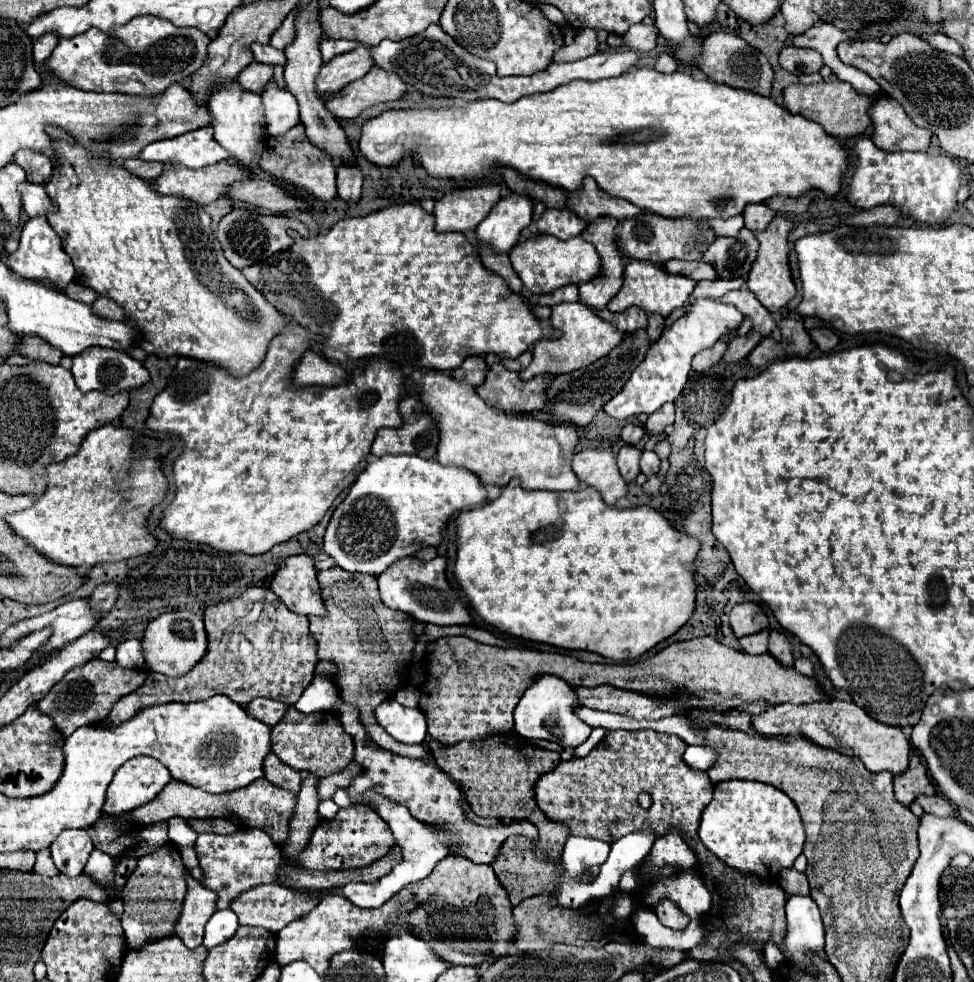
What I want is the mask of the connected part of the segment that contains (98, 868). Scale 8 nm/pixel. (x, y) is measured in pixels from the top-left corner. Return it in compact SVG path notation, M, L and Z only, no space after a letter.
M93 851L87 865L85 865L85 873L95 877L95 881L99 881L101 885L113 885L113 867L115 867L115 859L107 857L103 851Z

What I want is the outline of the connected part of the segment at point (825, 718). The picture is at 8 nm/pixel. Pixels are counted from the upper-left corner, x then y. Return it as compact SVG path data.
M831 697L827 701L815 701L815 703L803 703L803 705L775 705L759 715L755 715L755 727L763 735L779 735L779 733L793 733L801 731L811 741L815 741L821 747L839 751L849 757L859 757L867 771L879 773L887 771L891 775L901 775L909 769L909 755L911 755L911 743L905 737L905 733L897 727L887 727L875 719L871 719L861 707L855 707L855 703Z

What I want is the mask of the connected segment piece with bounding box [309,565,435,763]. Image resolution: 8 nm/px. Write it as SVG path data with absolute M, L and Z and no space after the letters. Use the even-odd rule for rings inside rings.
M331 567L325 571L317 573L317 581L321 587L321 595L323 595L323 603L327 607L327 615L323 617L309 617L311 623L311 635L317 641L317 657L319 661L331 661L337 667L337 675L335 675L335 685L341 693L341 699L347 701L349 705L355 705L359 709L359 721L365 727L369 739L373 739L379 747L403 755L403 757L413 757L413 759L421 759L425 763L435 763L435 759L423 749L423 745L405 745L397 739L393 739L377 721L375 721L375 707L379 703L383 703L385 699L391 699L397 689L401 689L407 683L407 675L411 669L411 651L415 647L413 641L413 623L415 619L411 615L405 615L403 611L395 611L383 605L383 601L379 599L379 591L377 591L377 579L373 575L361 575L361 573L349 573L341 567Z

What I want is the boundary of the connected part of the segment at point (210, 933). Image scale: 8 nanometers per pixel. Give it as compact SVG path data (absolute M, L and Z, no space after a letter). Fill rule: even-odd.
M231 909L215 911L213 917L207 921L205 937L203 937L203 947L211 949L211 947L217 947L217 945L225 943L227 939L231 939L235 935L237 927L239 927L237 915Z

